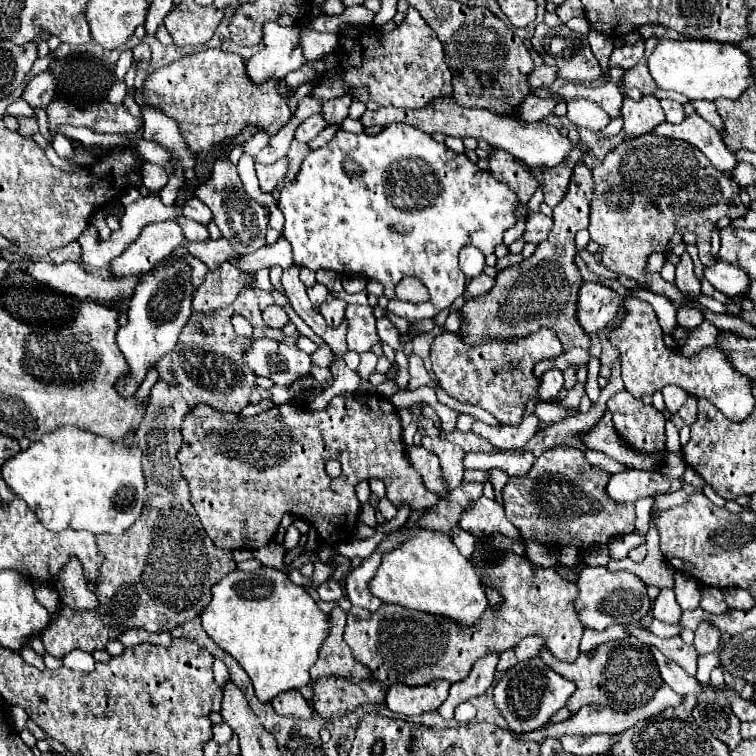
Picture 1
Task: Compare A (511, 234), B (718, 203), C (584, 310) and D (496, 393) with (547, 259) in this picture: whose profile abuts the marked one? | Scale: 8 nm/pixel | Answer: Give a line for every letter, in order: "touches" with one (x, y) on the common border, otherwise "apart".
A: apart
B: touches (591, 197)
C: touches (576, 311)
D: touches (514, 338)

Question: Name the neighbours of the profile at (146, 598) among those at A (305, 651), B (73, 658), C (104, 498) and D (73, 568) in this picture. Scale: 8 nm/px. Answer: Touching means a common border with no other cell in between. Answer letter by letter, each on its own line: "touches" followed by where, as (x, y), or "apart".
A: touches (211, 590)
B: touches (76, 649)
C: touches (144, 497)
D: touches (84, 609)

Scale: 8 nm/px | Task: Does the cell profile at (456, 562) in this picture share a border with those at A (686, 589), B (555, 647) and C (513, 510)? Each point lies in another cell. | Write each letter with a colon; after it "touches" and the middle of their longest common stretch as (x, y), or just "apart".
A: apart
B: touches (437, 615)
C: apart

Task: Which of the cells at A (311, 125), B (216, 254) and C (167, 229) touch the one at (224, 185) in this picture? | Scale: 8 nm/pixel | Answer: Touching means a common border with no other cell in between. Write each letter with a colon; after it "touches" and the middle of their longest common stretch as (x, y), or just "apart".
A: apart
B: touches (229, 244)
C: apart

